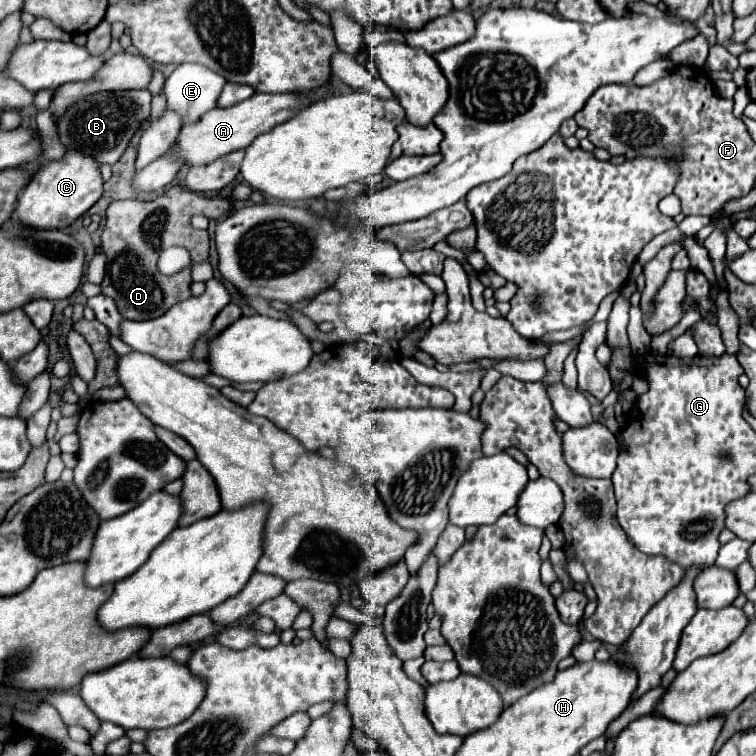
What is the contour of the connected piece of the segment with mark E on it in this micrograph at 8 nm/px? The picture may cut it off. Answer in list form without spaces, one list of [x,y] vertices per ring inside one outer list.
[[[179,64],[165,82],[167,106],[183,116],[183,122],[195,122],[215,102],[225,86],[225,78],[203,64]]]

